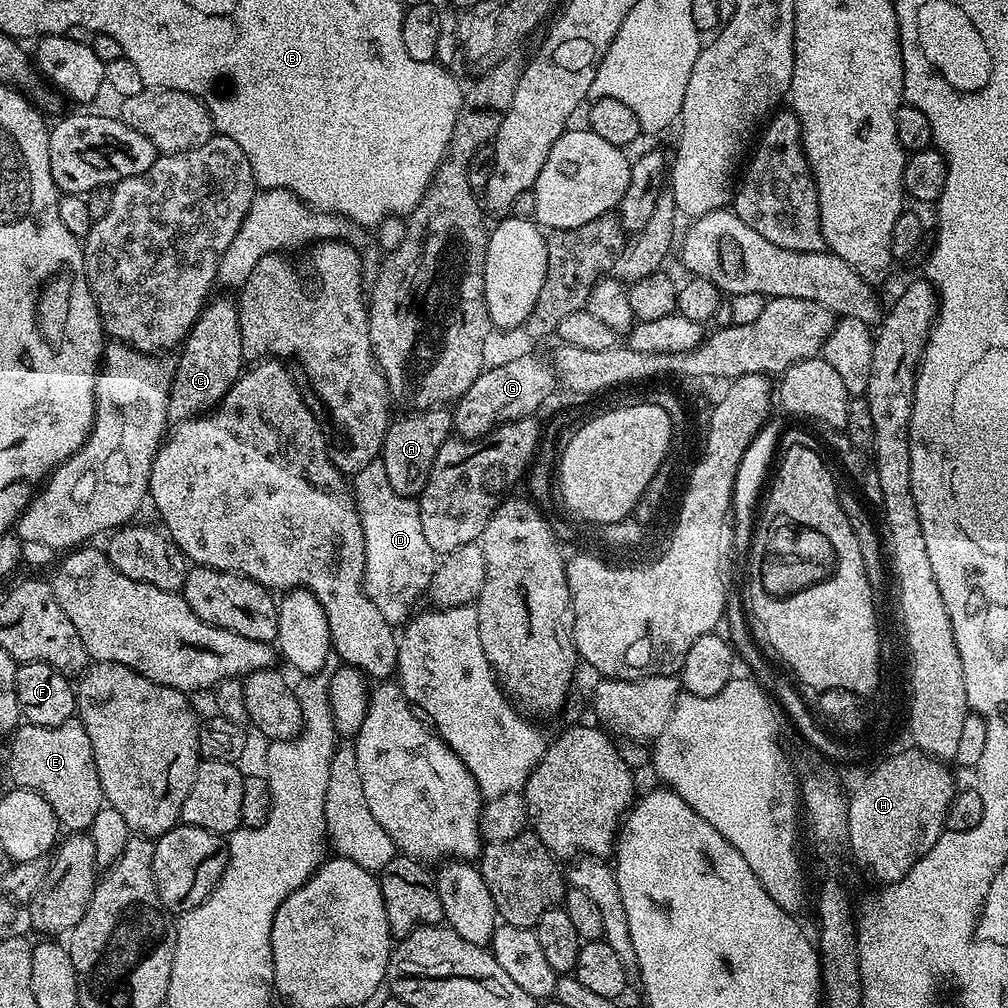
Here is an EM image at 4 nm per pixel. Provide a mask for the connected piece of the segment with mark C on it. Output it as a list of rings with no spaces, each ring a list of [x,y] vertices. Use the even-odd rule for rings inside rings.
[[[209,299],[200,311],[196,325],[184,337],[179,349],[180,365],[175,365],[172,389],[168,392],[169,421],[193,420],[196,416],[212,411],[241,372],[245,371],[246,357],[242,350],[242,330],[238,326],[237,305],[235,299]]]

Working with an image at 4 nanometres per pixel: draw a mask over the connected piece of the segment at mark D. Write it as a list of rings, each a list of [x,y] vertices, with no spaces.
[[[380,458],[353,475],[352,489],[362,522],[363,540],[366,542],[364,590],[388,622],[394,626],[401,625],[413,613],[413,603],[419,594],[423,595],[427,591],[436,565],[436,553],[431,550],[426,534],[423,533],[420,505],[413,497],[400,495],[394,490],[386,476],[384,461]]]

